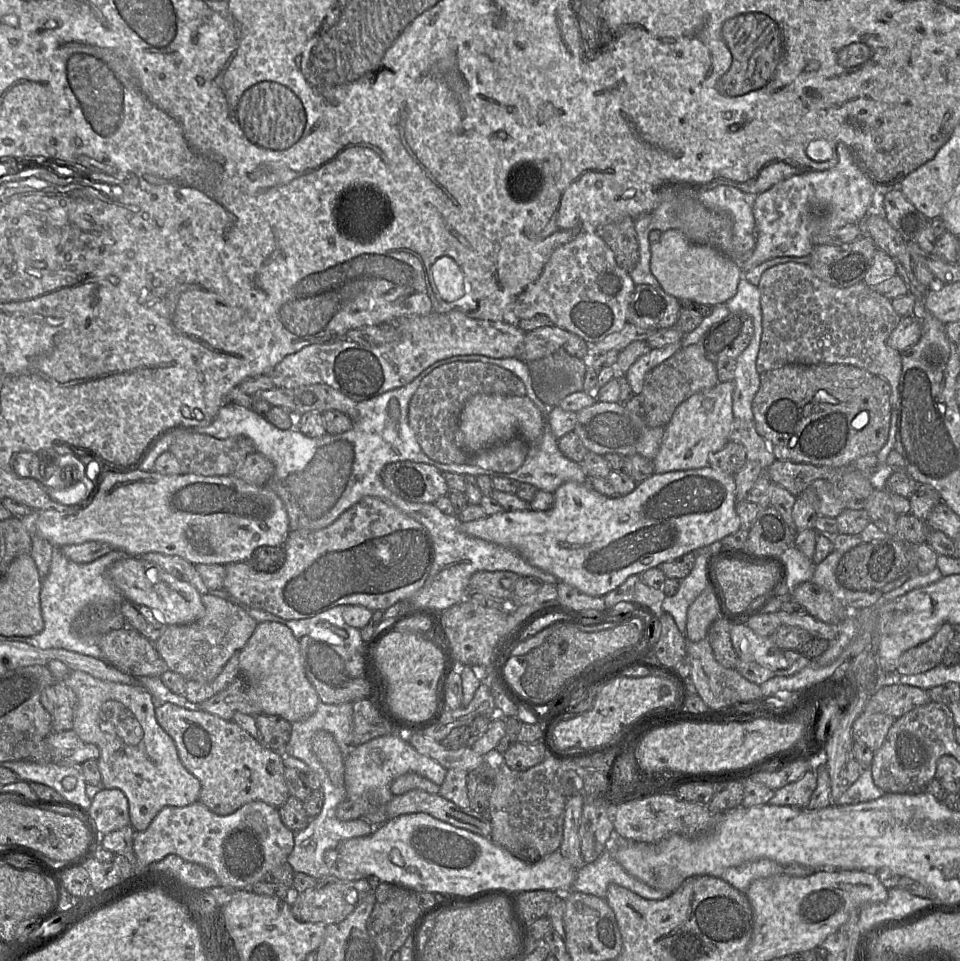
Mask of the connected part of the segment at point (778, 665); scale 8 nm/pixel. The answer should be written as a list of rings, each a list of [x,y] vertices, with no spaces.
[[[731,625],[730,638],[738,658],[745,662],[757,664],[771,670],[785,669],[787,661],[770,636],[761,636],[747,625]]]

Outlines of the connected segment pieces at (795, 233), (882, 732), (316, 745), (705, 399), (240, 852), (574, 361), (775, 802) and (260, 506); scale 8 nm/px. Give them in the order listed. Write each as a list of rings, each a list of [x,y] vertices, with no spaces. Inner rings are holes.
[[[846,144],[837,145],[837,156],[838,162],[831,169],[792,176],[755,196],[756,244],[751,256],[739,261],[743,272],[776,257],[808,256],[814,248],[814,236],[858,223],[868,213],[878,188],[856,166]]]
[[[862,713],[853,723],[853,742],[865,744],[876,752],[884,743],[886,735],[896,719],[883,713]]]
[[[325,730],[312,737],[312,751],[335,786],[344,786],[344,758],[333,735]]]
[[[718,382],[713,388],[695,393],[682,402],[665,426],[660,449],[653,459],[654,473],[703,468],[709,458],[728,442],[735,420],[733,414],[733,392],[735,382]]]
[[[197,801],[185,807],[164,807],[145,831],[135,831],[134,852],[141,865],[150,865],[174,854],[187,862],[213,871],[221,886],[234,890],[251,890],[254,884],[265,881],[268,872],[287,862],[287,858],[294,848],[294,835],[295,832],[282,823],[279,809],[265,802],[252,801],[230,815],[219,816]],[[252,812],[259,812],[263,817],[266,824],[265,833],[257,833],[247,825],[247,815]]]
[[[564,347],[530,362],[526,362],[532,388],[547,406],[555,407],[571,395],[583,390],[589,359],[571,356]]]
[[[807,771],[797,781],[776,790],[768,804],[773,806],[805,808],[812,793],[816,789],[816,785],[816,774],[812,771]]]
[[[134,467],[130,469],[105,469],[99,483],[91,496],[81,504],[69,506],[66,509],[48,509],[39,511],[36,523],[36,535],[48,541],[53,547],[82,544],[88,541],[104,542],[131,557],[139,557],[148,552],[156,552],[164,555],[180,556],[188,562],[196,564],[221,564],[246,562],[252,553],[262,546],[283,546],[290,533],[289,518],[286,508],[279,496],[266,485],[257,486],[243,481],[233,475],[204,476],[193,473],[179,475],[163,475],[155,471],[142,471]]]

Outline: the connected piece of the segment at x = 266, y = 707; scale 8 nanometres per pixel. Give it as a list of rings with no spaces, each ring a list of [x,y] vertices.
[[[278,622],[259,623],[245,646],[239,651],[239,676],[247,684],[247,695],[261,713],[279,716],[290,723],[313,715],[319,696],[307,679],[302,664],[299,640],[287,626]]]

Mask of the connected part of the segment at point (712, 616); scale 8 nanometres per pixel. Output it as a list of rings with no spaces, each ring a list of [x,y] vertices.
[[[707,581],[706,585],[688,608],[685,637],[691,642],[707,638],[710,626],[719,618],[715,594]]]

